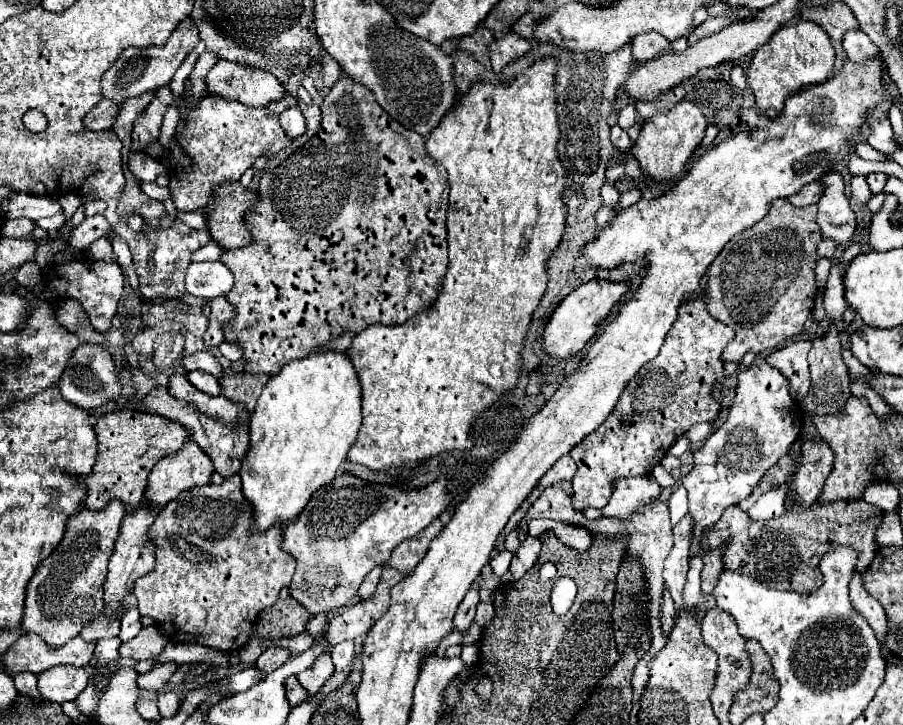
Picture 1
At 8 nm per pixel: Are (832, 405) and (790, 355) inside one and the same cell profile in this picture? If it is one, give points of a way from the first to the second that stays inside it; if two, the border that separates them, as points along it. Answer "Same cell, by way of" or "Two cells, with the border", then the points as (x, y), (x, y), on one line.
Two cells, with the border (801, 404), (803, 403), (803, 400), (808, 396), (809, 390), (811, 389), (811, 375), (808, 361), (808, 353), (809, 350), (812, 348), (811, 339)

